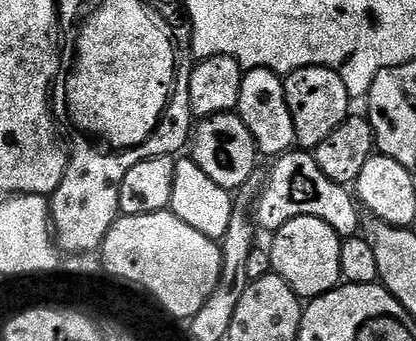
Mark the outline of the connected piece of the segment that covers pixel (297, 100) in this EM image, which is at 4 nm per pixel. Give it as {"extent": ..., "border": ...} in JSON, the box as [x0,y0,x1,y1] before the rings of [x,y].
{"extent":[284,67,352,151],"border":[[[324,67],[298,68],[285,76],[284,83],[285,98],[296,130],[295,144],[301,150],[313,151],[349,117],[352,98],[347,84],[334,69]]]}

